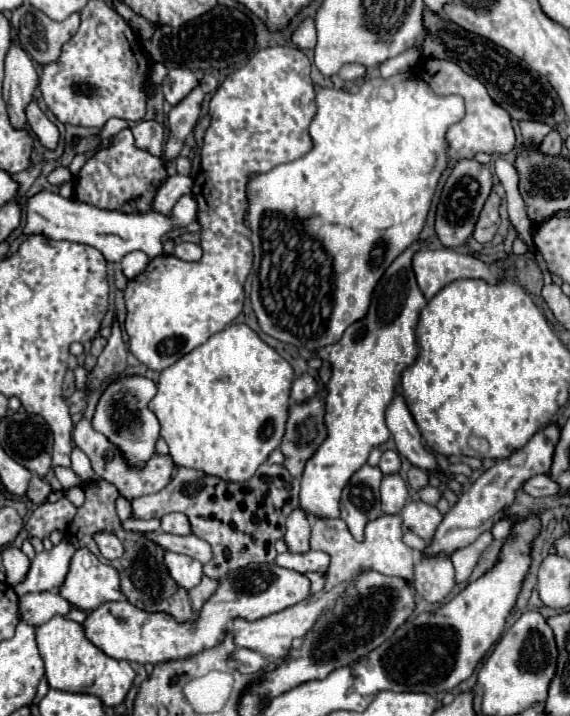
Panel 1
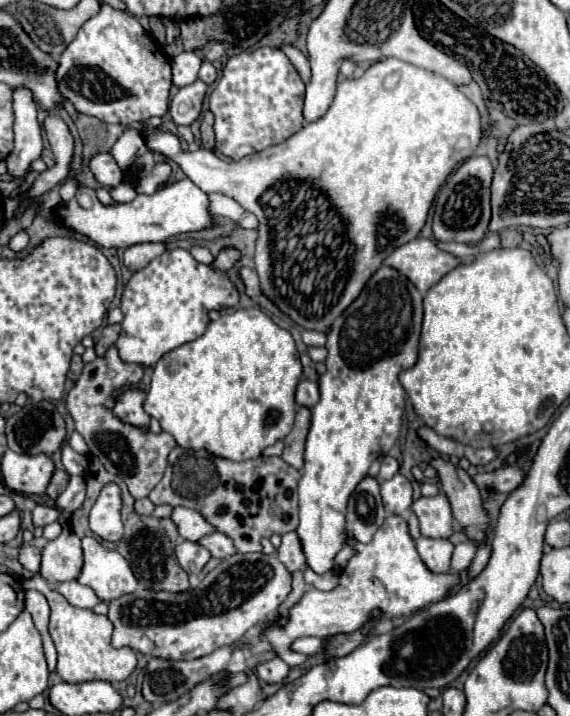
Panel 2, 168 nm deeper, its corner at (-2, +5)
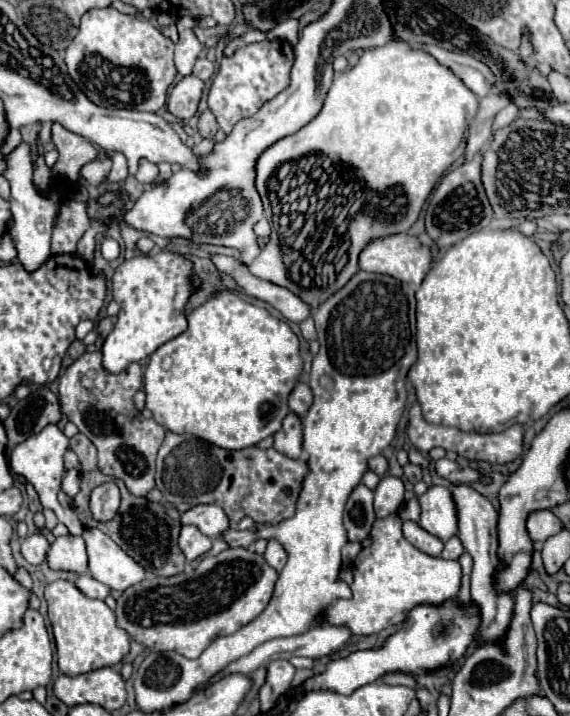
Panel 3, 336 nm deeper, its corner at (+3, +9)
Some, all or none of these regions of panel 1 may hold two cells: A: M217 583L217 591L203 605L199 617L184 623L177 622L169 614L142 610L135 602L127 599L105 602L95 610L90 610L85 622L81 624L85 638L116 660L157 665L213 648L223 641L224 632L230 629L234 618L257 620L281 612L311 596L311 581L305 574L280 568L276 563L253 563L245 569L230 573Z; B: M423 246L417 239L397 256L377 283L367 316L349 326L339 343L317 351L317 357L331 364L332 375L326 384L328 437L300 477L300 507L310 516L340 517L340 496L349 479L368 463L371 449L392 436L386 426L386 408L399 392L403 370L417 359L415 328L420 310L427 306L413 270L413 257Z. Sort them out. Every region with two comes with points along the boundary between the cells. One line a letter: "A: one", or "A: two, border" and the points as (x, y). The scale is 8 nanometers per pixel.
A: one
B: one

